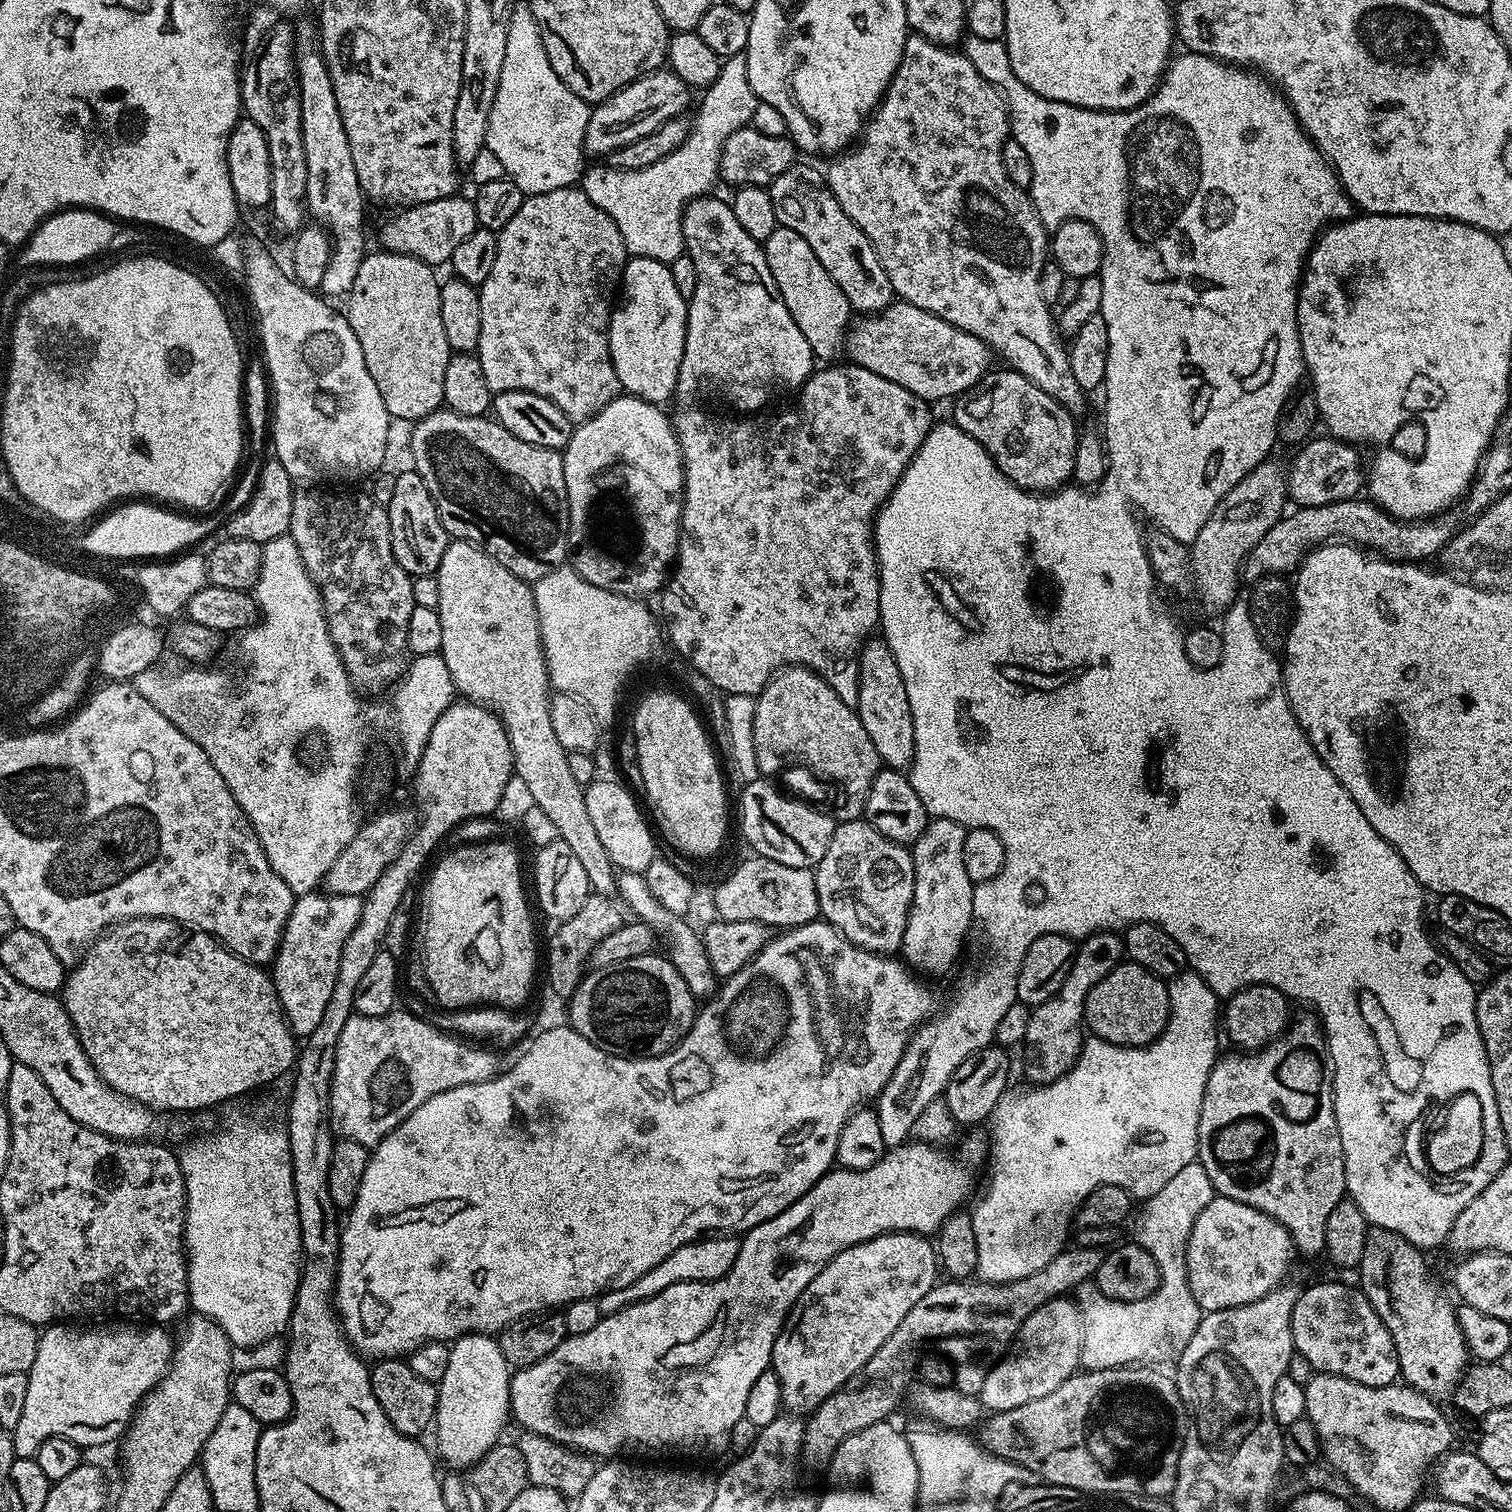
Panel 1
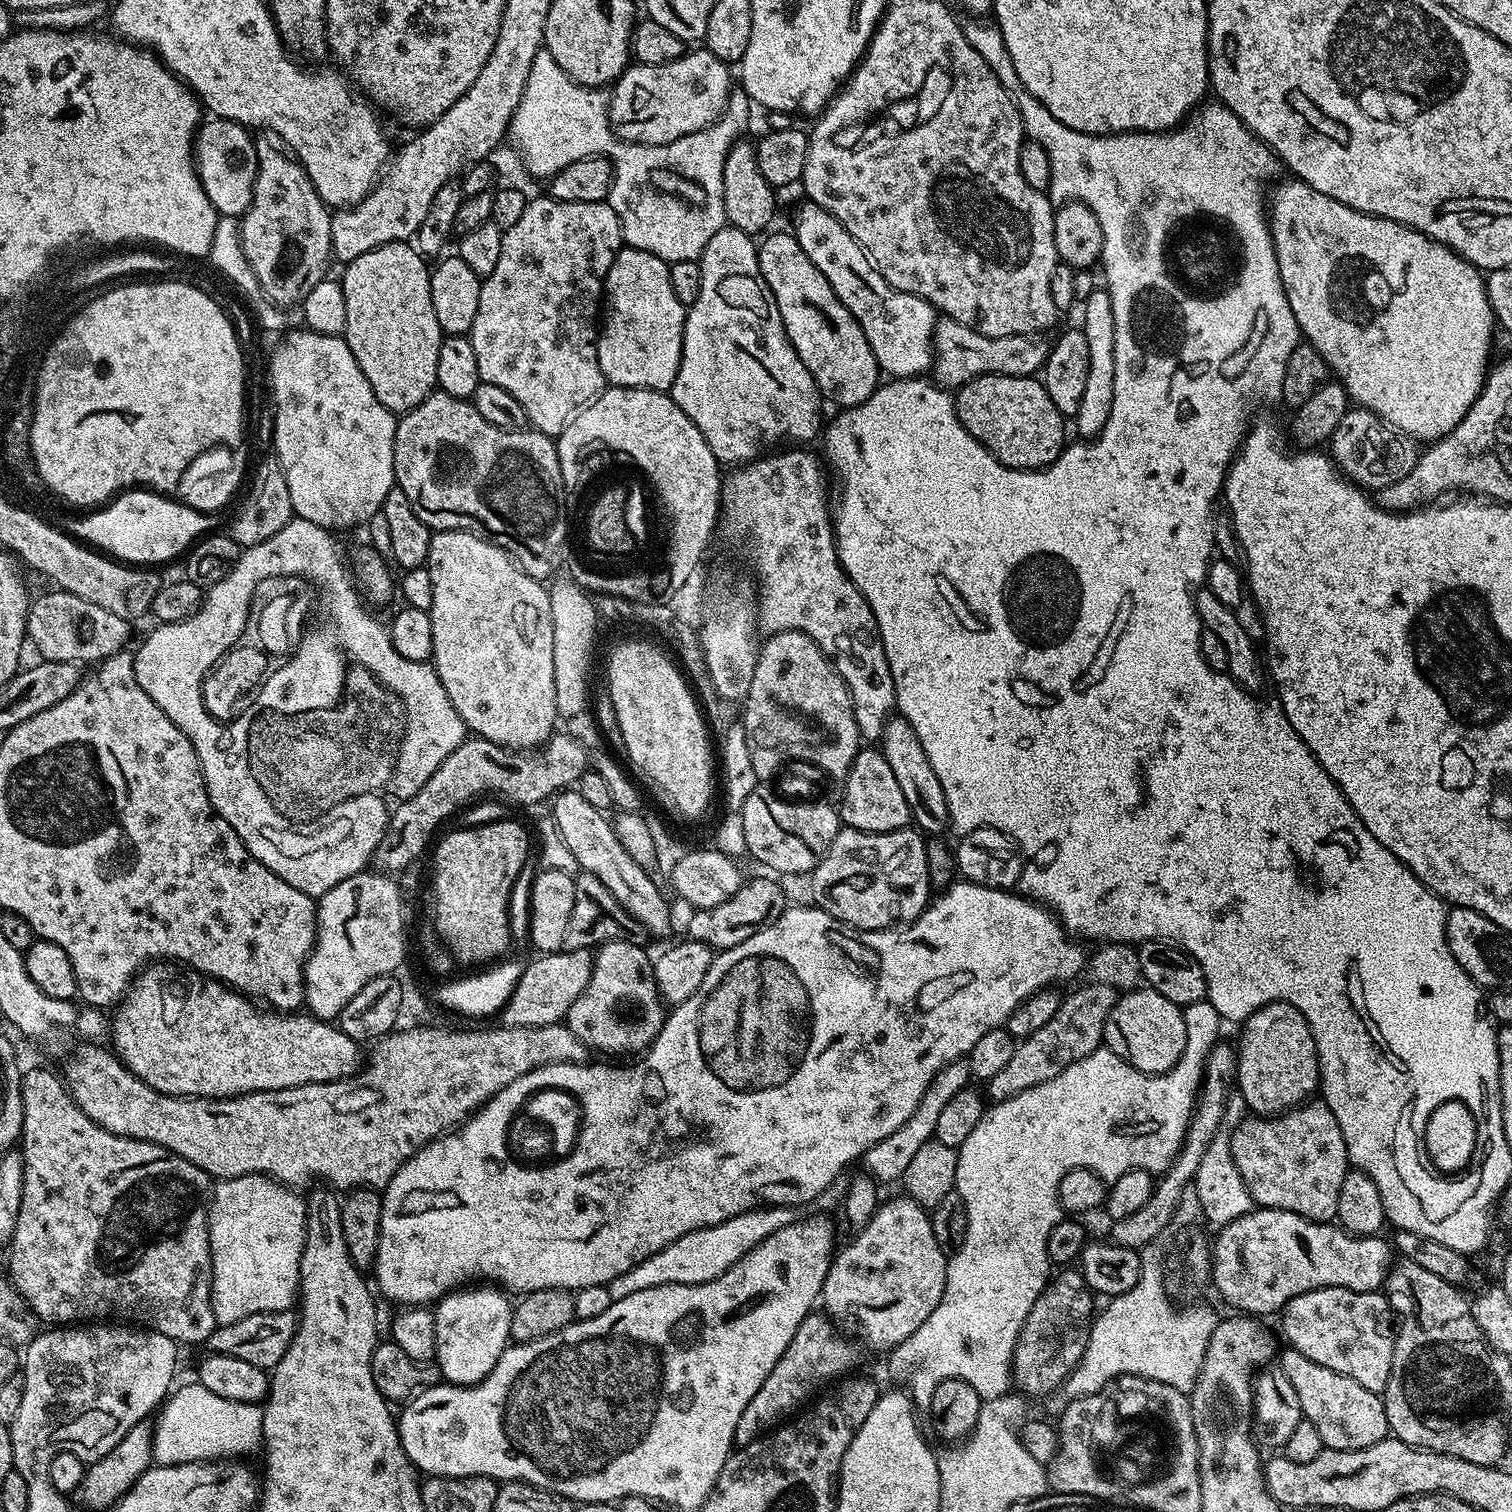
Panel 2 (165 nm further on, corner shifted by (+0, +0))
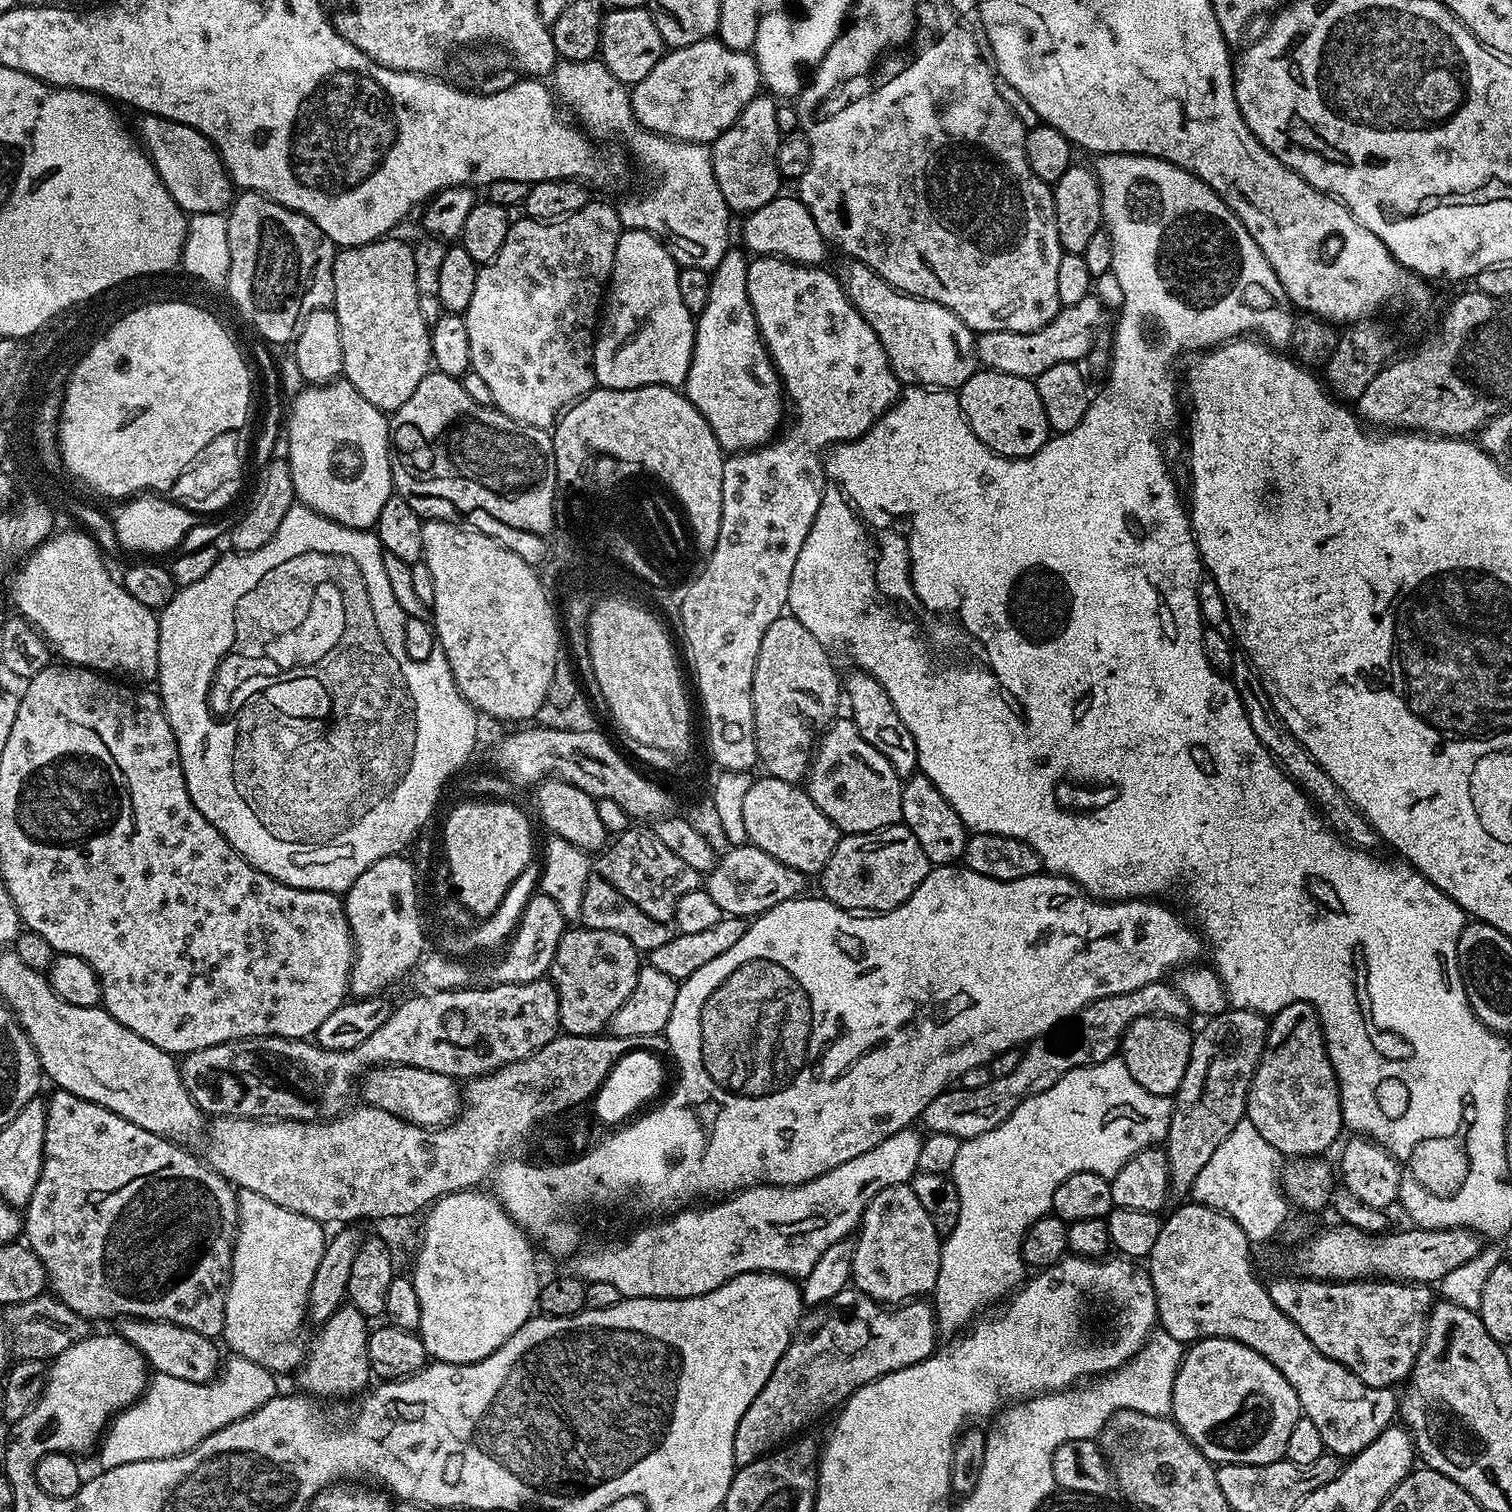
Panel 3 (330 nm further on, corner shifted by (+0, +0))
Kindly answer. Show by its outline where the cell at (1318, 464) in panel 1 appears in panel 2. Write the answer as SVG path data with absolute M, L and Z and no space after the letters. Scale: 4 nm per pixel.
M1359 406L1349 407L1347 414L1342 418L1342 422L1338 422L1338 430L1334 430L1334 434L1330 438L1330 455L1336 462L1337 468L1352 481L1353 484L1360 485L1365 490L1379 490L1390 486L1394 482L1398 482L1402 478L1406 478L1406 474L1410 474L1410 470L1414 470L1416 465L1416 457L1418 455L1417 441L1411 438L1396 438L1400 440L1380 440L1380 428L1382 429L1382 421L1369 408L1361 408Z

